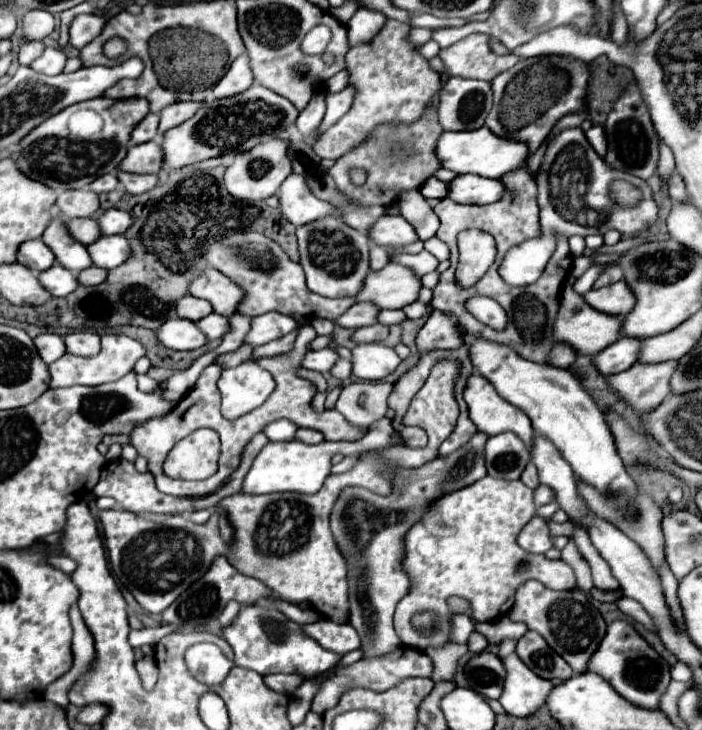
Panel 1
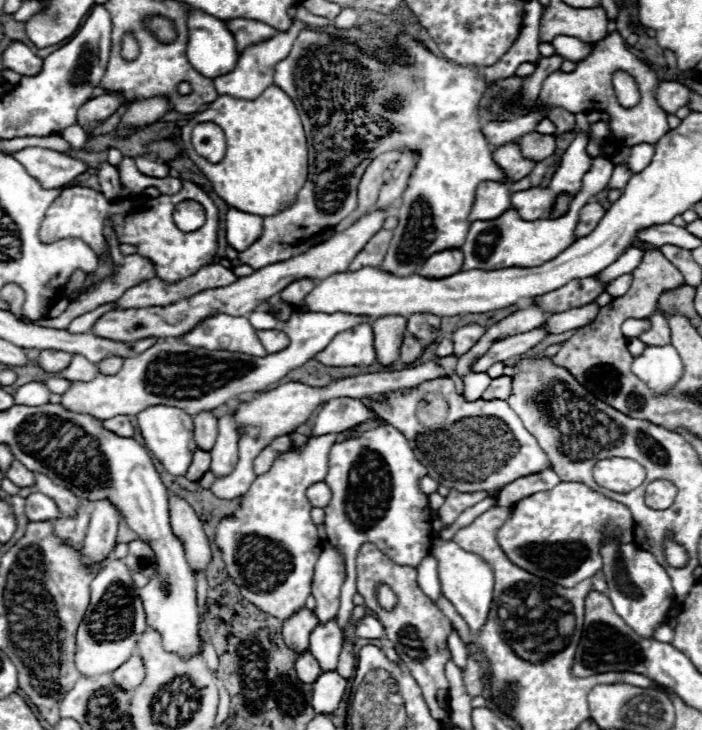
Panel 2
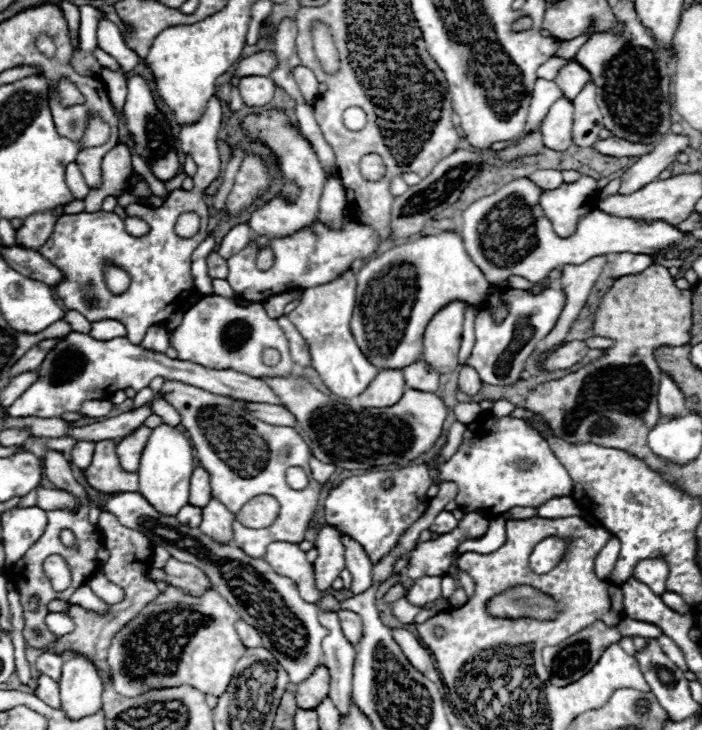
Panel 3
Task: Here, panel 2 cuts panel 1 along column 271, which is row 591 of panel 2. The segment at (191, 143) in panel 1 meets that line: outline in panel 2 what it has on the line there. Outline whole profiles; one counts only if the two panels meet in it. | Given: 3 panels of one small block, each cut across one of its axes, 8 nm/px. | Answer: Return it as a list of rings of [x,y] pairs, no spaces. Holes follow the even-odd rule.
[[[108,560],[90,586],[90,606],[76,632],[76,668],[84,676],[112,672],[136,652],[140,634],[146,630],[144,606],[136,594],[132,572],[122,560]]]

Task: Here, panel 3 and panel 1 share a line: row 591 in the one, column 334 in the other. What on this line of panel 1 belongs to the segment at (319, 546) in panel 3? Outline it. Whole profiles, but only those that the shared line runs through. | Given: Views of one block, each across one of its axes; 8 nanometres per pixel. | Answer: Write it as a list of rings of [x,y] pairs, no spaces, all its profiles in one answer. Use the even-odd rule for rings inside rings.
[[[360,302],[360,304],[354,304],[348,312],[344,312],[342,316],[338,316],[334,320],[336,326],[340,328],[350,328],[350,330],[358,330],[362,326],[372,326],[376,324],[376,316],[378,316],[378,308],[370,302]]]

